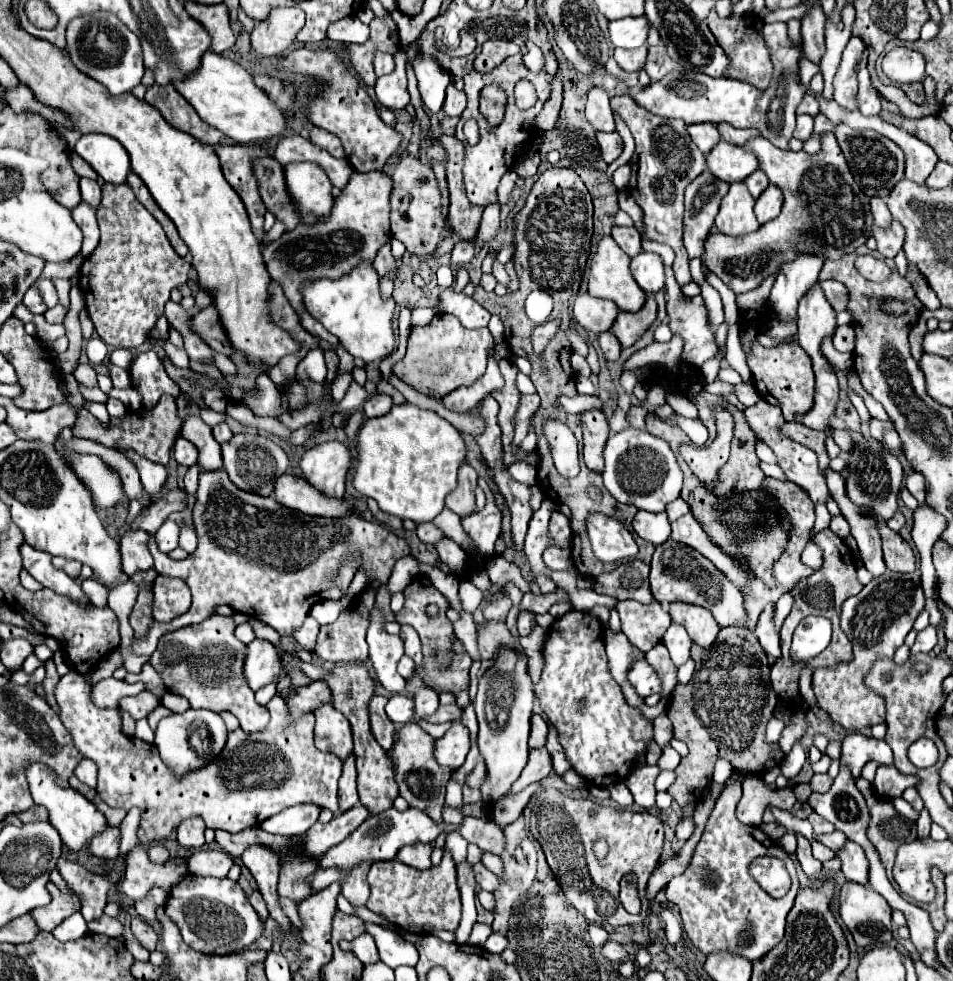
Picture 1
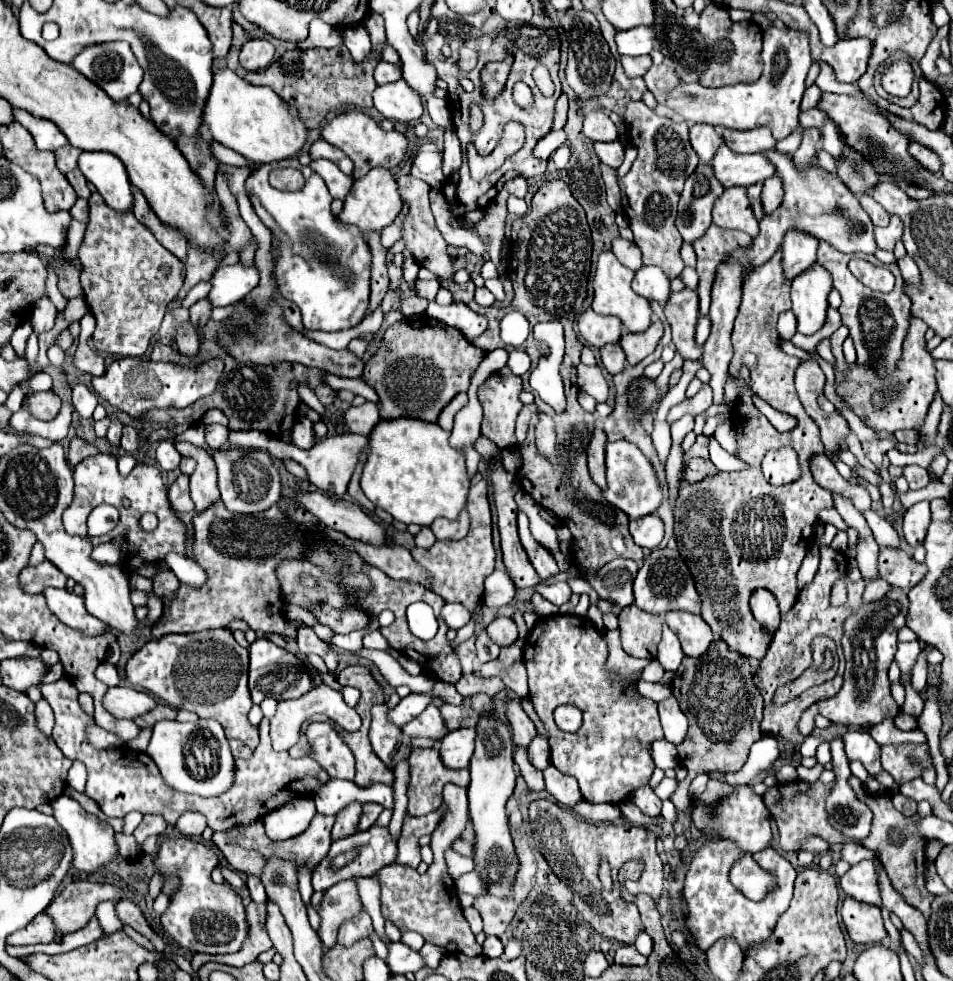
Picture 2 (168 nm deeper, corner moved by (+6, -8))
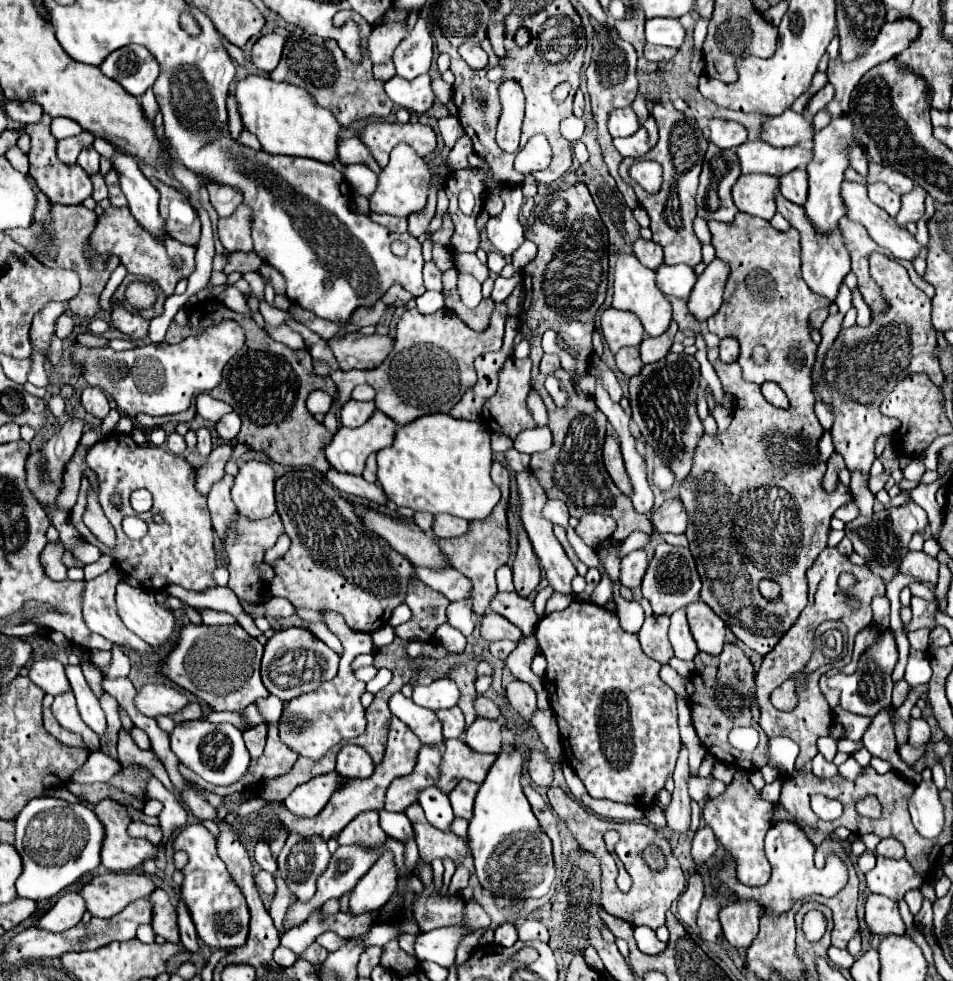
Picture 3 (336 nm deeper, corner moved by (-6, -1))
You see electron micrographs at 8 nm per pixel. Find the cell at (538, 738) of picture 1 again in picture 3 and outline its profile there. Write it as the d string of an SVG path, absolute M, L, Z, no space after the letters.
M512 681L506 687L506 697L510 701L510 705L524 717L530 719L532 713L536 711L536 693L532 689L532 685L524 683L524 681Z

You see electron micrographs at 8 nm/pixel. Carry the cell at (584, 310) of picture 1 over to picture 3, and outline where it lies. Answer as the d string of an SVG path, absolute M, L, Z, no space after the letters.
M610 307L602 313L602 335L610 351L616 355L620 347L638 347L644 339L644 329L640 319L630 311Z

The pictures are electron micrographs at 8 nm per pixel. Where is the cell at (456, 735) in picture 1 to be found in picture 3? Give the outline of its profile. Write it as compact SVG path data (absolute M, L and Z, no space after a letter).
M478 717L468 727L464 741L478 753L498 753L502 749L502 725L492 719Z

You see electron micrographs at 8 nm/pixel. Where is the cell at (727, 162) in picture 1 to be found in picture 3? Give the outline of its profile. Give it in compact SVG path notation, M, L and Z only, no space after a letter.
M748 141L736 149L742 173L766 173L782 177L794 169L804 169L812 161L812 149L774 147L766 141Z

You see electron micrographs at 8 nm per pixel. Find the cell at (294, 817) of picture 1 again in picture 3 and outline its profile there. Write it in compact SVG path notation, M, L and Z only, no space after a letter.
M336 771L318 775L318 777L310 779L308 783L298 785L284 799L284 805L288 807L288 811L292 811L300 817L314 817L330 801L332 793L338 789L338 781L340 781L340 775Z

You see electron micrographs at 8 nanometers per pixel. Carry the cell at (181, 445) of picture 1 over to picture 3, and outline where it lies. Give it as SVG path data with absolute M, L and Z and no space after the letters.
M170 433L170 435L166 437L166 447L168 447L174 455L182 455L184 449L186 449L186 441L184 441L182 435L178 435L178 433Z

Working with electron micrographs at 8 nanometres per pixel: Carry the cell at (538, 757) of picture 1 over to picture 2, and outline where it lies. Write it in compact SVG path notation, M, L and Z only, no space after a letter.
M536 736L532 740L532 744L528 746L528 756L530 756L530 762L534 768L546 770L550 766L550 758L548 758L546 750L548 750L548 740L542 736Z

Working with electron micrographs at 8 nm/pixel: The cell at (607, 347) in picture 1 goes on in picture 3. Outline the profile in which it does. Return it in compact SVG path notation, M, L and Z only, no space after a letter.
M632 347L620 349L620 351L616 353L616 365L618 365L618 369L620 369L624 375L628 375L628 377L638 375L640 369L642 369L642 361L640 361L638 349L636 349L636 347L634 347L634 349L632 349Z

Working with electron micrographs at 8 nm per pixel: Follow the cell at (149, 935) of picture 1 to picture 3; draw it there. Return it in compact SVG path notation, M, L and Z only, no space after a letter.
M156 889L148 901L154 907L154 919L152 919L152 927L156 931L156 935L162 935L166 941L178 943L180 935L178 935L178 923L176 923L176 907L170 903L170 897L164 889Z

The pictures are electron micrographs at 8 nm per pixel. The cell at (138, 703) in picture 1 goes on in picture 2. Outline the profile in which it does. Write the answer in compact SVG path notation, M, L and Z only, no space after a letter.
M156 704L152 710L148 710L146 714L142 716L136 716L134 718L134 724L140 726L140 728L146 728L146 726L154 726L156 722L160 720L174 720L176 718L176 708L168 706L168 704Z

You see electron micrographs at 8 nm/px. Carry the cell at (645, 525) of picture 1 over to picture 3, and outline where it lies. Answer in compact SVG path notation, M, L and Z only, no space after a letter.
M668 499L652 513L652 525L658 533L684 533L686 531L686 509L682 501Z

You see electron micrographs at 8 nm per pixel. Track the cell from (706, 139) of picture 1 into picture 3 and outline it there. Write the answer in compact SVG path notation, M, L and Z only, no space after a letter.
M710 119L710 141L720 145L722 149L736 149L748 139L748 131L742 123L724 121L724 119Z

